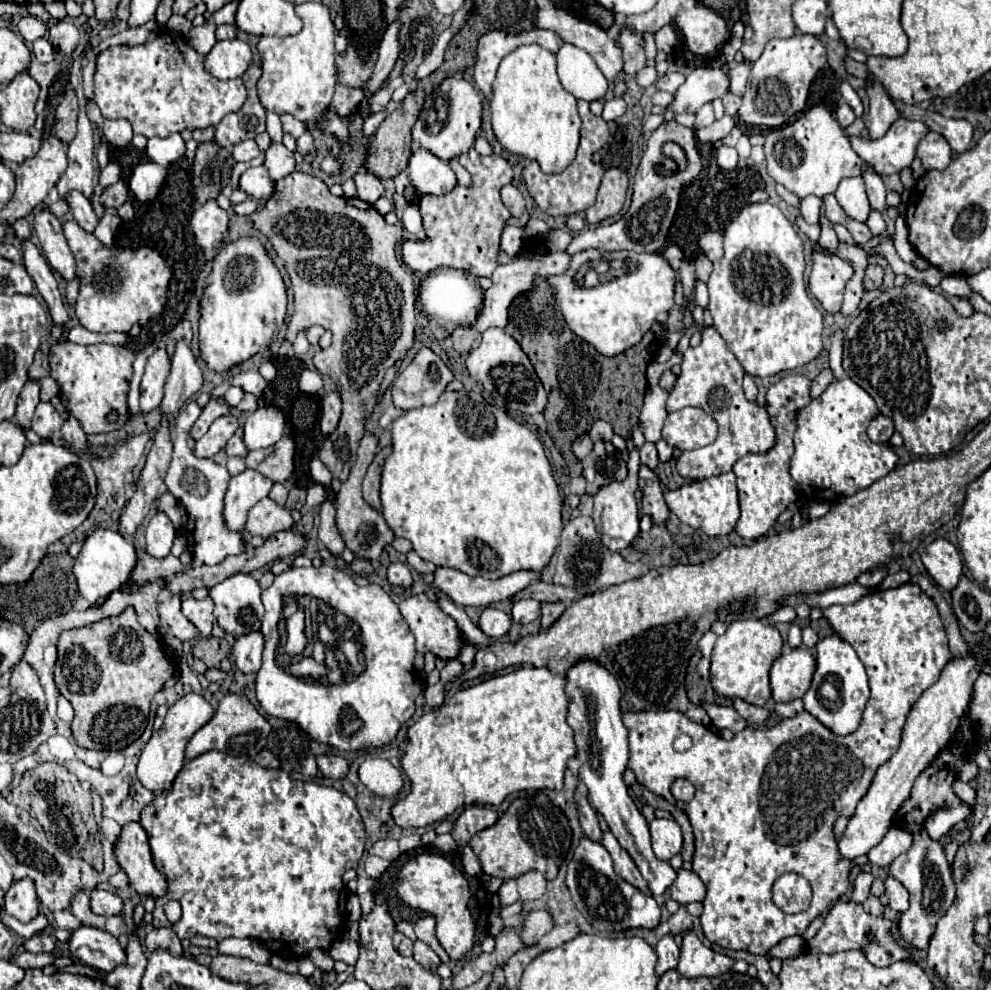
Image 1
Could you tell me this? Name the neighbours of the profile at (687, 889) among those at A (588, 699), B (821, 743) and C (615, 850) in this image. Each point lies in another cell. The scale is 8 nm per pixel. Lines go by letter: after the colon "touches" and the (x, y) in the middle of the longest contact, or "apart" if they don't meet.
A: touches (674, 880)
B: touches (702, 882)
C: apart

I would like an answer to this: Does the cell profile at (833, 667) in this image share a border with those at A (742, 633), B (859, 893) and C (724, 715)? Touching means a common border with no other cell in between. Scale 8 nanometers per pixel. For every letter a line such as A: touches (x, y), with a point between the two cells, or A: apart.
A: apart
B: apart
C: apart

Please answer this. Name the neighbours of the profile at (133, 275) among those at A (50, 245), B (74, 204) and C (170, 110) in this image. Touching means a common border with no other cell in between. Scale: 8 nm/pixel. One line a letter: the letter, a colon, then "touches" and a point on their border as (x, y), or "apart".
A: touches (70, 250)
B: touches (80, 225)
C: apart

